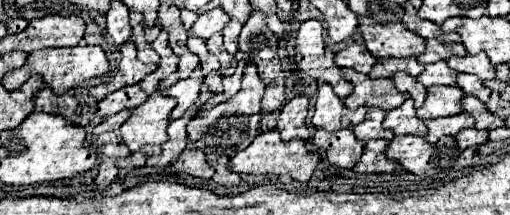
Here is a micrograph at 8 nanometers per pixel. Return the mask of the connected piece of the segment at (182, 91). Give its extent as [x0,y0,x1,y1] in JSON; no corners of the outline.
[166,72,204,120]

